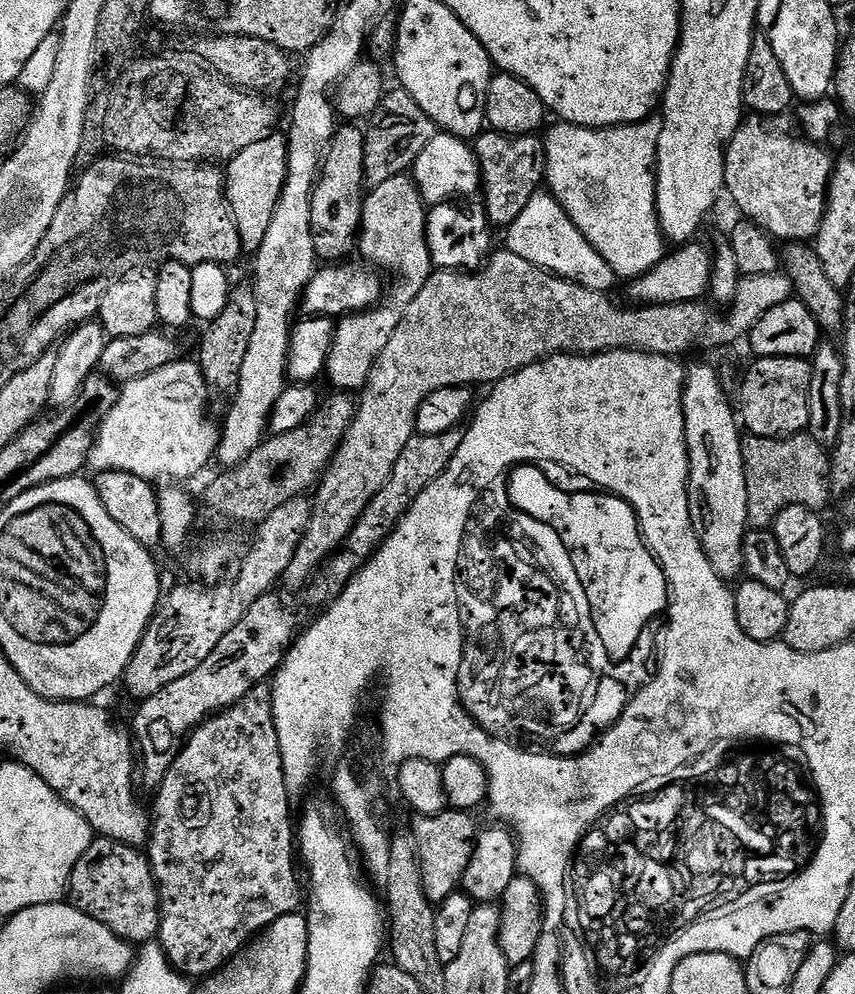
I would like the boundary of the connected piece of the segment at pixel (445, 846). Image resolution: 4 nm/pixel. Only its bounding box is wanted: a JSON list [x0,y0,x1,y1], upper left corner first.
[415,810,477,906]

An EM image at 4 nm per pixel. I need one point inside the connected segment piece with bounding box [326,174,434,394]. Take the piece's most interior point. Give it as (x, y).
(392, 237)

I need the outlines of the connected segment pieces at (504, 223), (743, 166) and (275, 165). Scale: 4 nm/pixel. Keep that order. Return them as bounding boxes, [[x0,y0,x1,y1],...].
[[474,130,548,230],[724,118,834,243],[226,134,288,254]]

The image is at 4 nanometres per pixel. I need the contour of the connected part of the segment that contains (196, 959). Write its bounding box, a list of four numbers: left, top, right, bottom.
[146,683,302,978]

